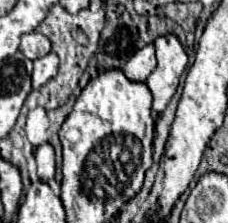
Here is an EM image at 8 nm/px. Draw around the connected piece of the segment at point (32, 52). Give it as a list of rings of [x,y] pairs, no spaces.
[[[33,31],[33,33],[27,33],[21,37],[21,47],[19,51],[27,57],[27,59],[39,59],[43,55],[47,55],[51,51],[51,43],[45,35]]]

